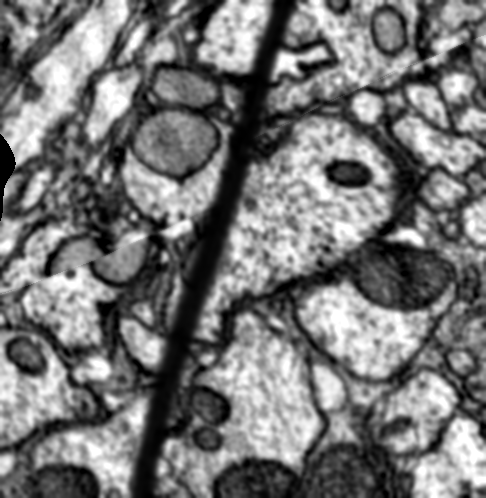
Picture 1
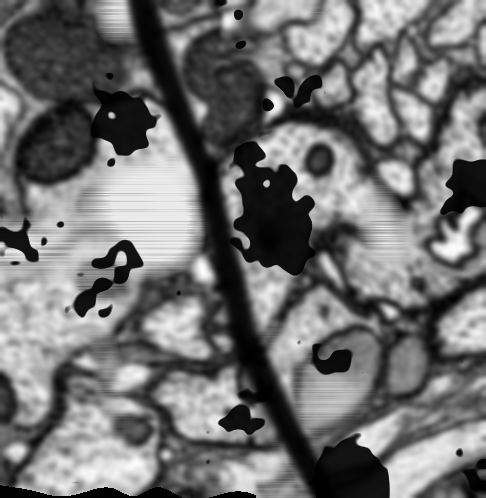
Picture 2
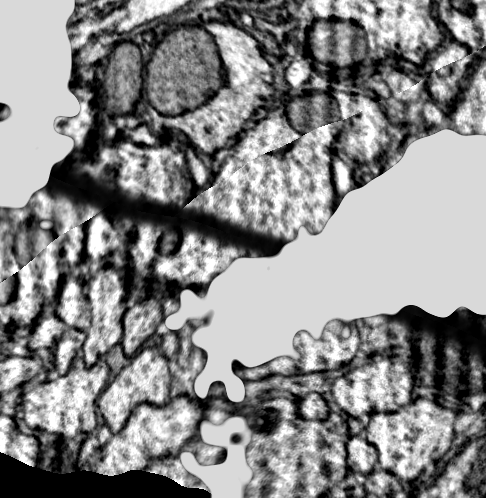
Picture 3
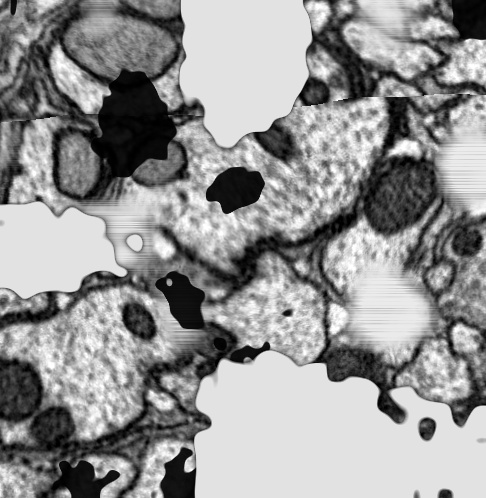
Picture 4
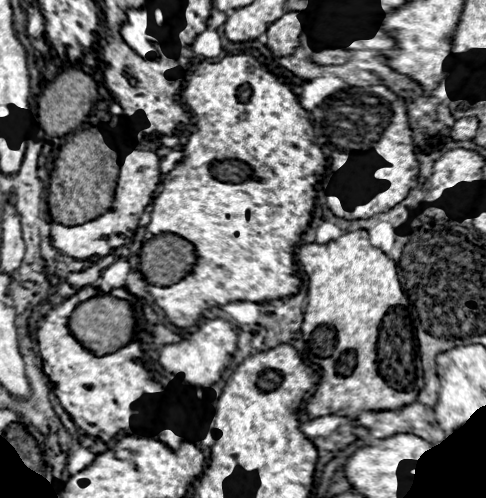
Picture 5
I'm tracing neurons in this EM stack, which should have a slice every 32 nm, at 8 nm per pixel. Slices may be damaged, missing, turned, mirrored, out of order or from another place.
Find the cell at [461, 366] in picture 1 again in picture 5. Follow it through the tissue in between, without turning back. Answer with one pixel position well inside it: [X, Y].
[465, 128]

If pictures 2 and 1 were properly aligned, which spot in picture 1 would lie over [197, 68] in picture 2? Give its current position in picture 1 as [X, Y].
[396, 296]

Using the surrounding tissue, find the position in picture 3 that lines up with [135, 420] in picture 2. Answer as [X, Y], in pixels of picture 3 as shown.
[460, 10]

